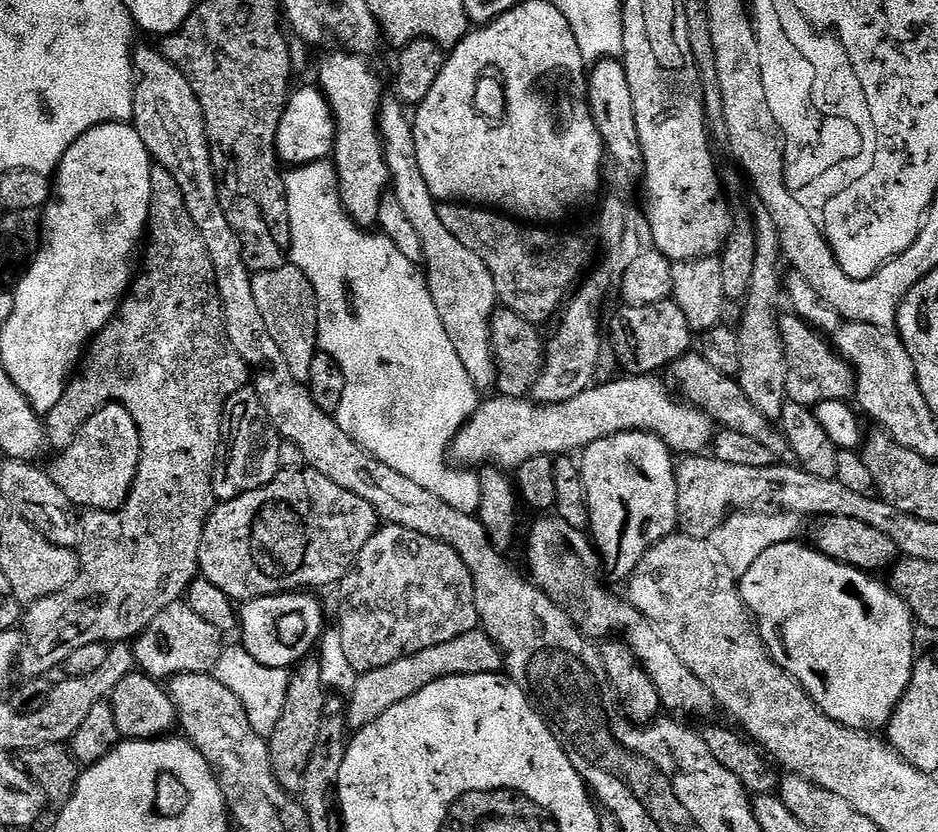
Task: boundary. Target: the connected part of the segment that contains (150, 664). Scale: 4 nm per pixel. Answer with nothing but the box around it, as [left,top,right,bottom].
[135,603,226,682]

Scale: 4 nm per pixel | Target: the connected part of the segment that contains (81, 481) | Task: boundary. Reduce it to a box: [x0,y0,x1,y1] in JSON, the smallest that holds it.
[50,404,140,514]

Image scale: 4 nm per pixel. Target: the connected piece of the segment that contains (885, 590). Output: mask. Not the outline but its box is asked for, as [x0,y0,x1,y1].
[738,542,918,730]

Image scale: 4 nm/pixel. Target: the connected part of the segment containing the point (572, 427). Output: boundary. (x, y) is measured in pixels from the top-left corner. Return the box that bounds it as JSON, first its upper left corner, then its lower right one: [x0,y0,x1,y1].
[451,375,714,470]

